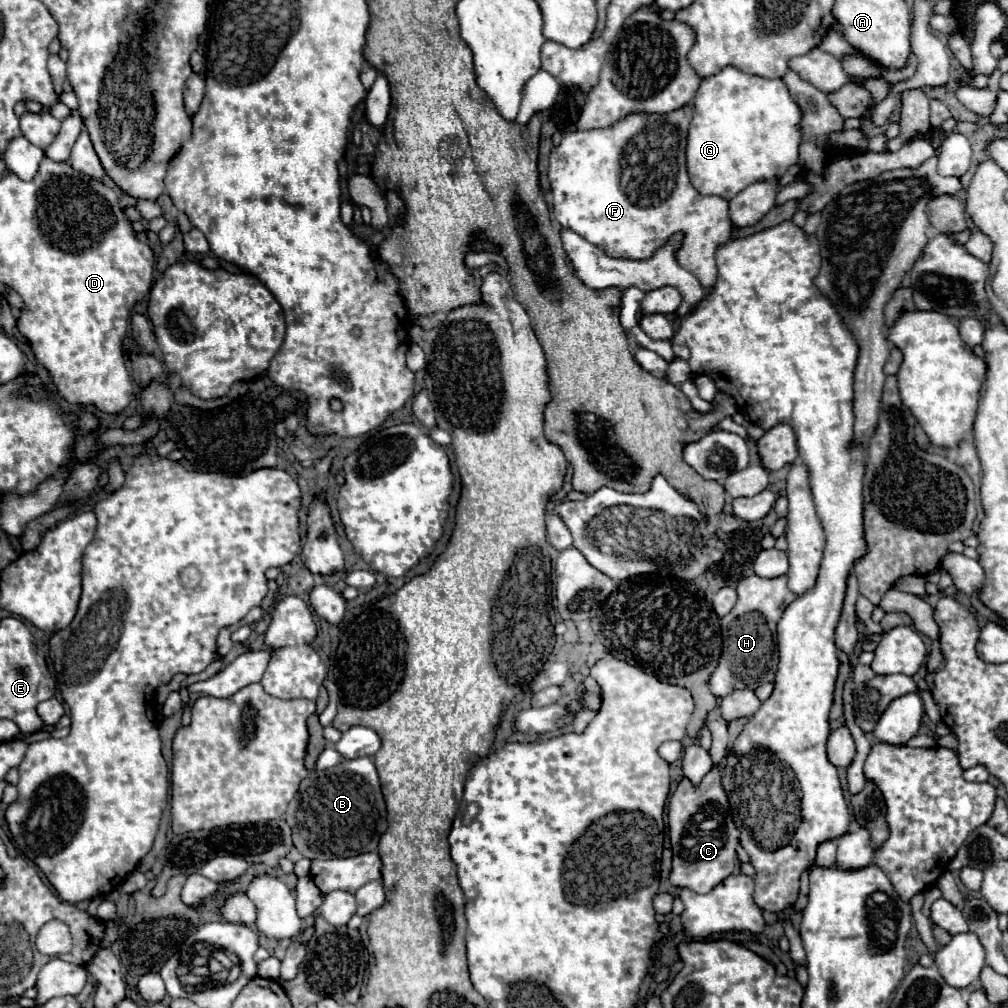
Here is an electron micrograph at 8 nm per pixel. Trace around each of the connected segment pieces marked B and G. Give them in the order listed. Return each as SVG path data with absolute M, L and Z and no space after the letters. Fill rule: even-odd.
M356 758L342 760L328 770L312 770L308 778L302 780L294 800L288 804L286 822L292 828L294 846L304 858L348 858L364 852L374 852L378 848L380 836L386 832L386 806L374 762L370 758Z
M722 68L716 76L704 78L692 102L692 120L688 128L686 166L692 186L702 196L720 196L732 200L740 190L758 182L782 178L782 174L798 162L800 146L800 108L790 98L782 80L768 80L762 76L744 74L738 68Z

